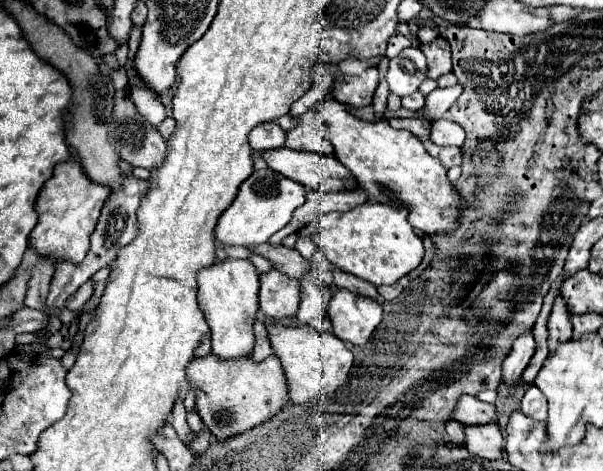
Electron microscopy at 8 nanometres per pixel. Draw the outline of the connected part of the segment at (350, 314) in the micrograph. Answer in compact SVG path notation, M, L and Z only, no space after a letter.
M338 290L332 296L328 310L334 334L354 346L366 344L382 320L382 306L376 300L348 290Z

